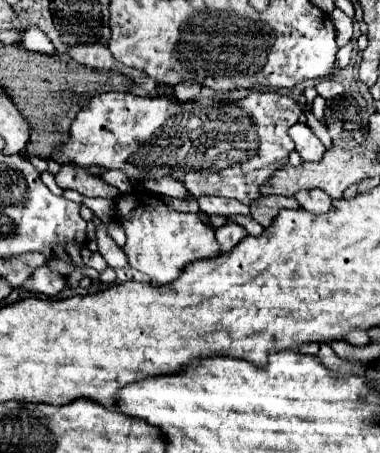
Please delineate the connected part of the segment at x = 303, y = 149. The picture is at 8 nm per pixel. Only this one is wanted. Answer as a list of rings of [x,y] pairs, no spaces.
[[[302,122],[294,124],[294,126],[288,130],[288,134],[290,134],[290,138],[294,140],[296,152],[302,156],[304,162],[318,162],[318,160],[322,160],[326,148],[324,148],[324,144],[314,136],[314,132],[312,132],[306,124],[302,124]]]

